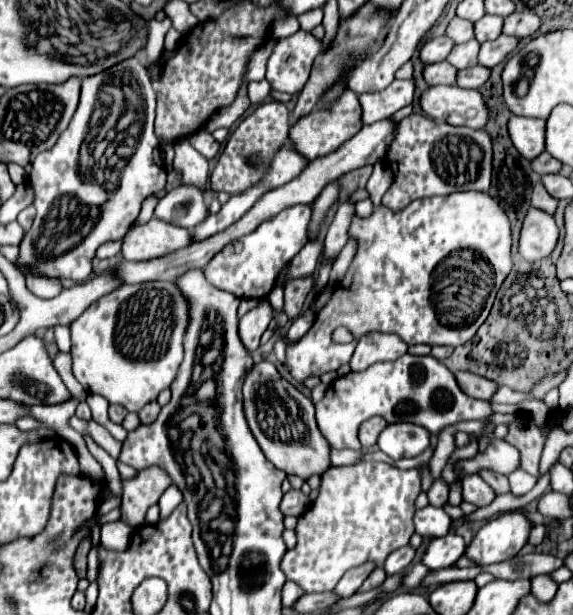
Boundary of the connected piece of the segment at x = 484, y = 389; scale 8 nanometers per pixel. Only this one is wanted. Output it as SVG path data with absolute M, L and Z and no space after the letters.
M456 372L456 380L458 380L458 386L468 396L474 396L480 400L490 400L498 390L498 384L494 384L492 380L480 378L480 376L470 374L470 372Z

